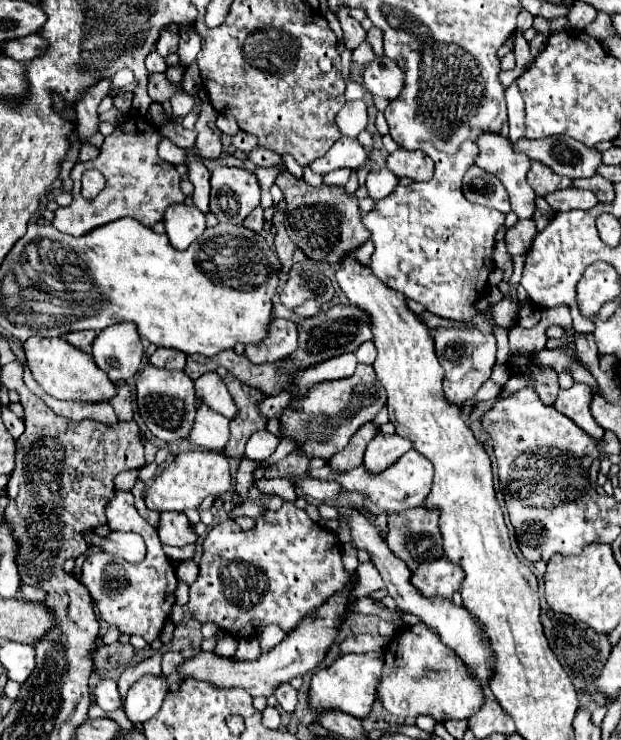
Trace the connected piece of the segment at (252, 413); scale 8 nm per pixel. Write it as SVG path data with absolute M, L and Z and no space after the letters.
M227 375L223 381L239 409L237 417L231 421L231 441L227 443L225 453L229 457L241 459L245 443L251 437L251 433L265 429L267 419L257 411L259 399L263 399L263 395L259 391L257 391L257 395L243 395L243 383L237 381L233 375Z

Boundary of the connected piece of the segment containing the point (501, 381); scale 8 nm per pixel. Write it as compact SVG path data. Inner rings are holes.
M495 364L491 379L499 386L504 386L511 376L510 370L504 364Z

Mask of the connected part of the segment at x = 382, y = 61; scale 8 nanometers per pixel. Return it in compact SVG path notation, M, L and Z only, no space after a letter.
M375 55L375 59L365 67L363 85L373 95L381 95L393 101L403 91L403 69L397 67L393 59Z

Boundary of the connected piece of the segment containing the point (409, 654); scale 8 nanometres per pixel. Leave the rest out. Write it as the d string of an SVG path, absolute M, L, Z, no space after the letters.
M423 623L413 627L403 627L389 643L385 651L385 665L381 683L377 687L377 695L383 707L399 719L417 719L419 715L431 715L437 723L445 723L447 719L469 719L483 703L483 691L479 679L469 673L469 667L451 651L433 631L427 631Z

